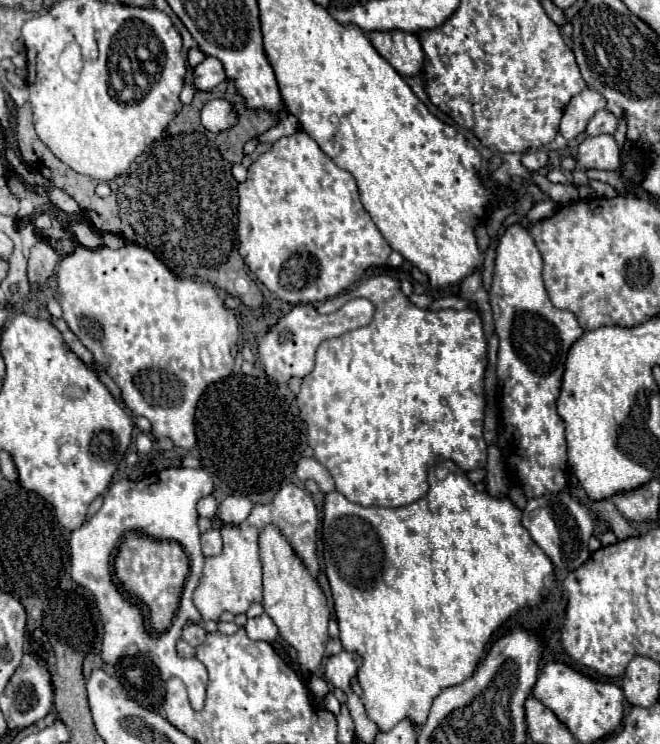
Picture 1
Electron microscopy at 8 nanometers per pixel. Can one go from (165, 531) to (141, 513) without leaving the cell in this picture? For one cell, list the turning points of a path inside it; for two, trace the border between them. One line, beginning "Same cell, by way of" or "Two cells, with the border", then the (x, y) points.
Same cell, by way of (167, 523)

